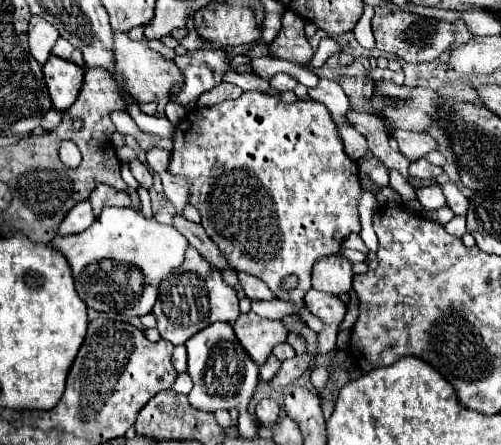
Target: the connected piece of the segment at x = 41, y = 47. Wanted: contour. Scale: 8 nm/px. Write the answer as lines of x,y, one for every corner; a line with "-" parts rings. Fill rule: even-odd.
31,17
31,23
29,23
29,53
33,55
33,59
37,59
37,63
45,65
45,61
51,55
51,49
53,49
57,39
59,39
59,31
53,25
49,25
41,17

